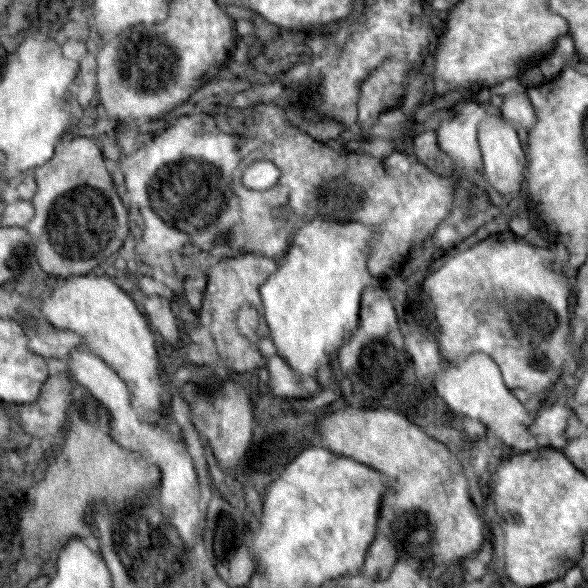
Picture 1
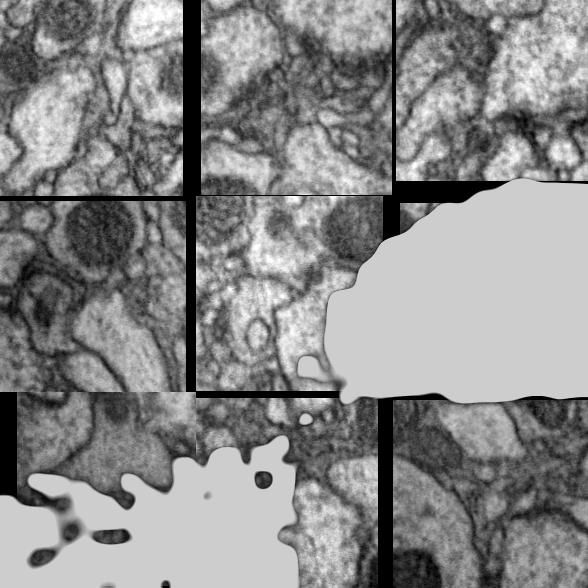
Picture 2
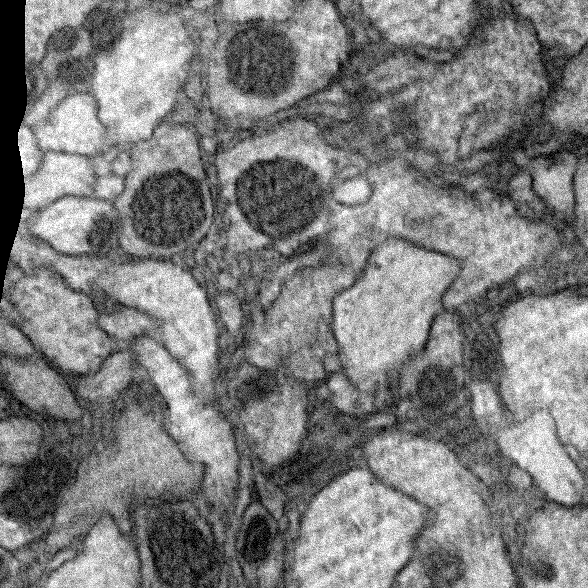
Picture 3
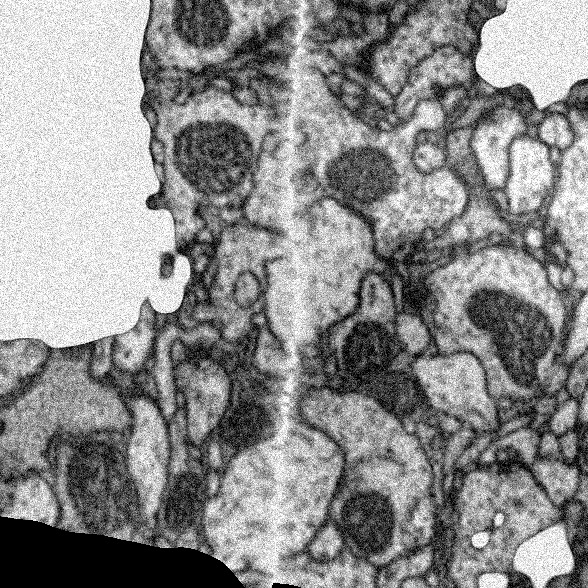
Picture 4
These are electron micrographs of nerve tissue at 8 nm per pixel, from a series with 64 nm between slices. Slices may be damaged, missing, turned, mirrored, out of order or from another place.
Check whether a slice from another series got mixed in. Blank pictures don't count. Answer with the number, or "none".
none

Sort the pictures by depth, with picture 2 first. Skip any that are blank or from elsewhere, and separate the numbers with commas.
2, 4, 1, 3

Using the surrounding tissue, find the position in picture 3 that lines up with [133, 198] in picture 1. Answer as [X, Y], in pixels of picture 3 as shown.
[223, 192]

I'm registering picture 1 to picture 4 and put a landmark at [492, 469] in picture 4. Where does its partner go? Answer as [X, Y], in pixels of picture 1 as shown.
[525, 460]

